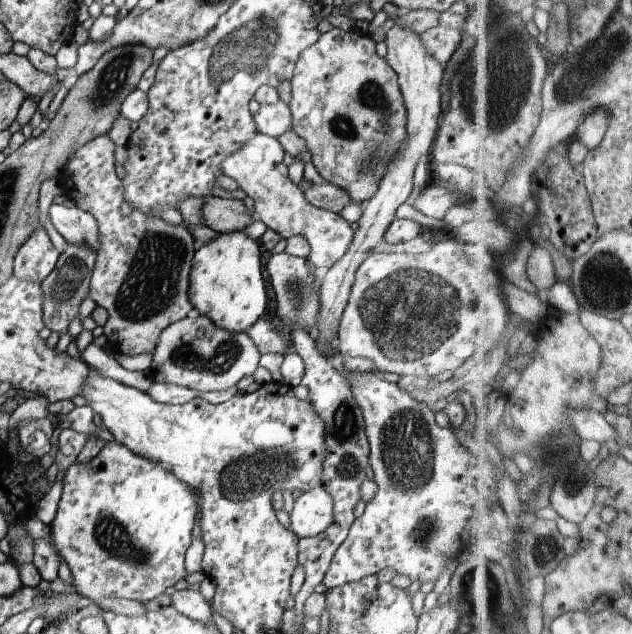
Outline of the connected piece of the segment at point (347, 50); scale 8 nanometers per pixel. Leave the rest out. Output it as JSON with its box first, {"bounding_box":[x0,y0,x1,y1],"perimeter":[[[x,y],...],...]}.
{"bounding_box":[288,27,409,210],"perimeter":[[[335,27],[334,29],[322,33],[320,38],[309,46],[297,60],[294,76],[292,79],[292,101],[288,104],[293,116],[293,132],[301,136],[306,144],[306,150],[310,151],[311,162],[316,170],[321,174],[326,182],[339,186],[345,190],[352,202],[362,202],[362,210],[364,210],[367,202],[373,198],[378,190],[380,181],[387,173],[389,162],[397,153],[400,145],[406,140],[409,135],[407,131],[407,106],[399,85],[398,73],[389,65],[389,62],[376,53],[377,42],[369,37],[368,33],[363,33],[361,30],[342,31]]]}

